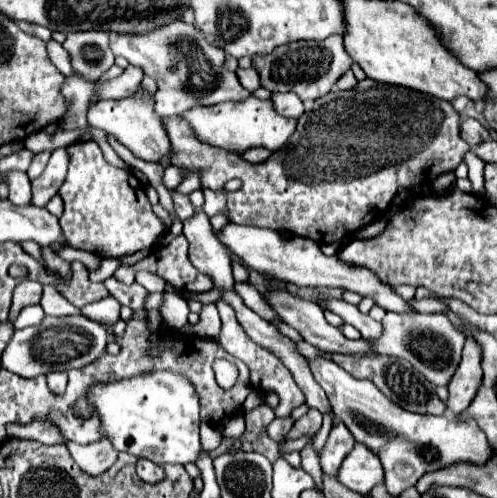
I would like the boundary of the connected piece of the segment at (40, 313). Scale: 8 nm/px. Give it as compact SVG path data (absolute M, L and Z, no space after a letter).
M28 306L24 308L17 318L11 321L14 324L14 328L24 328L24 326L34 326L34 324L40 324L44 320L44 310L40 306Z

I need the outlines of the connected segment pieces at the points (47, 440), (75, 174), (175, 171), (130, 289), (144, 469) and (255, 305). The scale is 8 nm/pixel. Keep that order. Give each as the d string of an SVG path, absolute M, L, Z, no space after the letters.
M30 422L26 426L10 424L6 430L10 438L26 438L26 440L42 442L42 444L64 444L66 442L50 422Z
M94 140L76 142L68 146L70 150L70 166L66 182L60 188L60 196L64 200L64 212L60 216L60 228L64 230L64 240L78 250L104 254L106 258L122 258L134 254L138 250L150 248L160 234L164 234L166 224L152 212L152 204L146 198L146 192L140 182L132 188L132 174L128 170L116 168L106 162L100 146Z
M170 164L170 166L166 168L162 180L164 180L164 186L170 190L170 188L176 188L176 186L184 180L184 176L186 176L186 170L184 170L184 168L178 168L178 166Z
M116 278L114 280L106 280L104 286L108 288L108 292L122 304L122 306L128 306L132 310L144 310L144 302L146 302L146 296L148 292L140 286L140 284L132 284L132 286L126 286L126 284L120 284Z
M140 459L138 462L138 474L142 474L144 482L158 482L164 478L162 470L154 462L148 462L146 459Z
M238 282L238 284L235 284L234 288L235 291L242 296L242 300L244 300L244 304L246 304L248 308L252 308L254 312L258 312L264 320L274 322L276 312L262 300L262 296L258 294L258 290L256 290L250 282Z

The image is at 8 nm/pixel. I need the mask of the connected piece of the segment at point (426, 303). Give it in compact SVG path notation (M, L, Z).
M424 298L424 300L410 300L410 302L420 312L446 312L448 310L446 300L438 300L438 298Z

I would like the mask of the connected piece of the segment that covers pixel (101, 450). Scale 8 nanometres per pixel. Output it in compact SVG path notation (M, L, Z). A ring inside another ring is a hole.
M106 438L98 440L96 444L86 444L86 446L68 442L66 448L70 450L74 462L90 476L98 476L98 474L106 472L118 458L118 450L114 450L110 440L106 440Z

